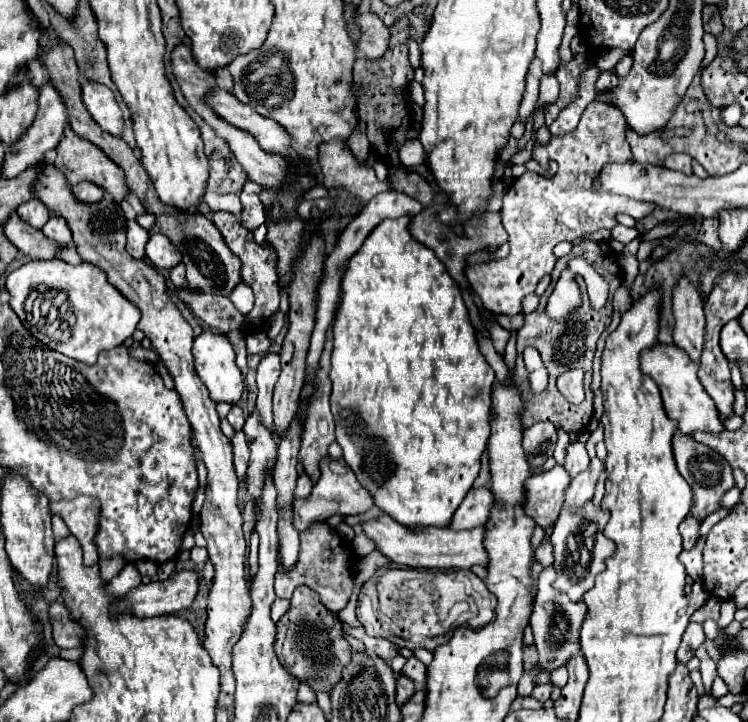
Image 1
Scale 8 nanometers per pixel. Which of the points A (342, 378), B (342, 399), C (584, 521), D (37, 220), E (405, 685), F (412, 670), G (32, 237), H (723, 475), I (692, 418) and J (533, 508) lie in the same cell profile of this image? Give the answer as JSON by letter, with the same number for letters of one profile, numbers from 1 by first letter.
{"A":1,"B":1,"C":2,"D":3,"E":4,"F":5,"G":6,"H":7,"I":8,"J":9}

